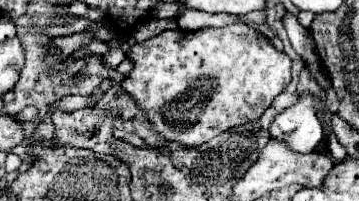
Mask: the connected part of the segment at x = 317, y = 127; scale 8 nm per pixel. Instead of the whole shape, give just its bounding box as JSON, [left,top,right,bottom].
[269,92,323,152]

